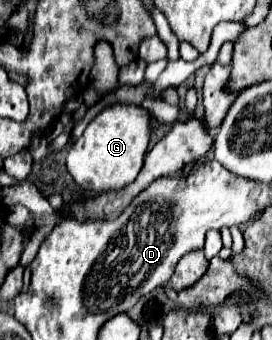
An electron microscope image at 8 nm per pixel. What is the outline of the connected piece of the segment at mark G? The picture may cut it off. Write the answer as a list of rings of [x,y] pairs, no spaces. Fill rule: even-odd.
[[[114,103],[102,113],[98,113],[82,133],[82,137],[72,145],[66,155],[66,171],[74,177],[80,187],[90,187],[92,191],[112,191],[122,189],[138,175],[142,169],[148,143],[150,143],[150,119],[152,115],[140,105]]]

